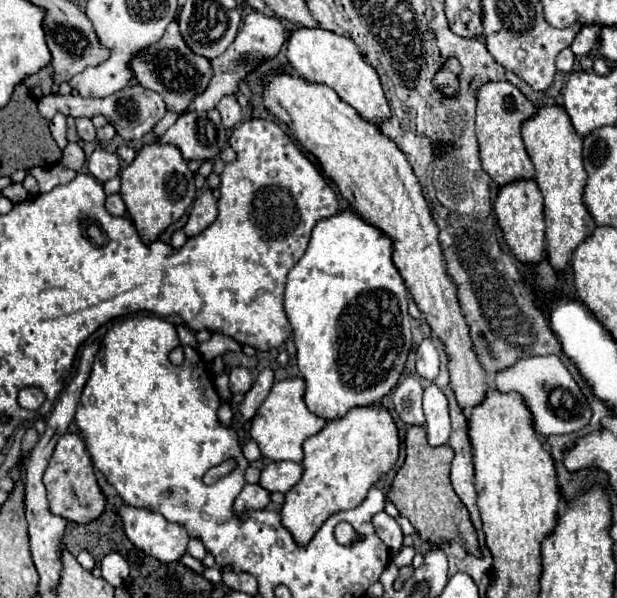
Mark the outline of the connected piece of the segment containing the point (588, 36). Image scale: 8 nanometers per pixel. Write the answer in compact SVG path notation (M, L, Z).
M583 26L579 36L573 40L571 44L571 50L575 56L585 56L597 42L597 36L599 36L599 30L601 26Z

